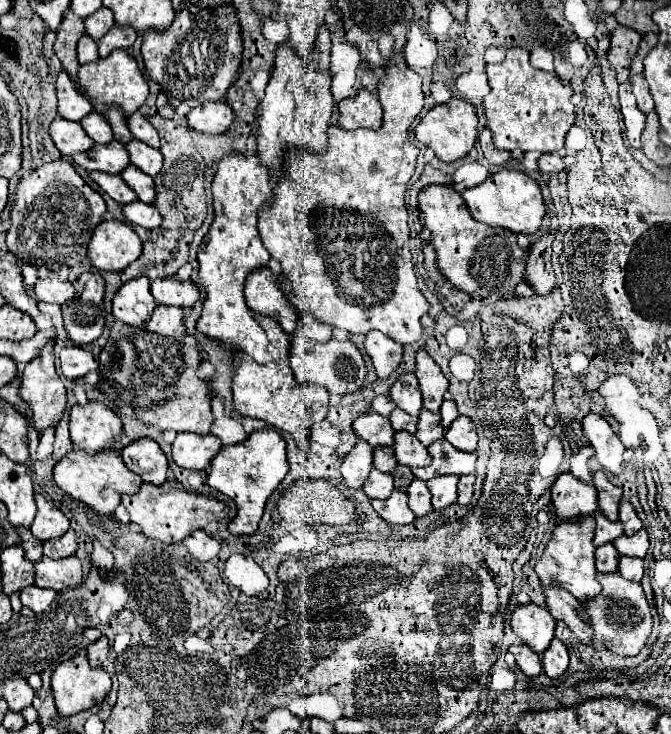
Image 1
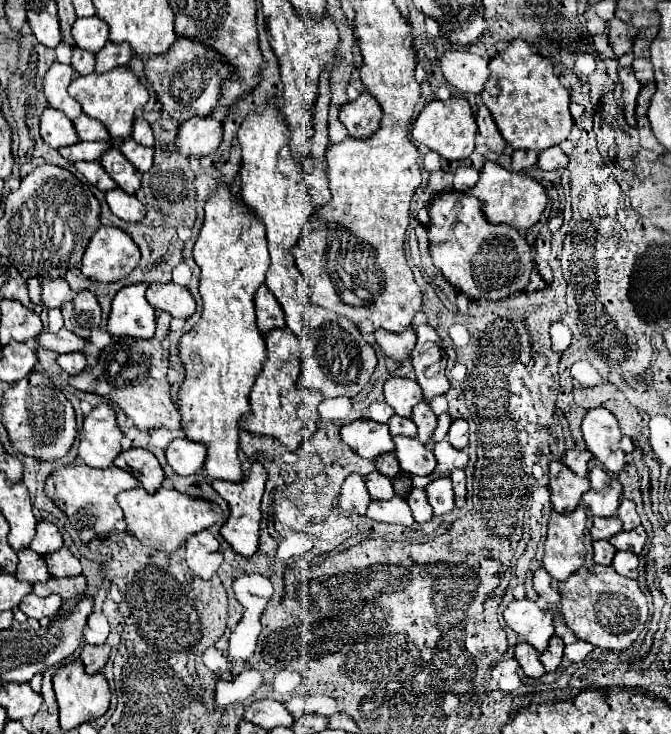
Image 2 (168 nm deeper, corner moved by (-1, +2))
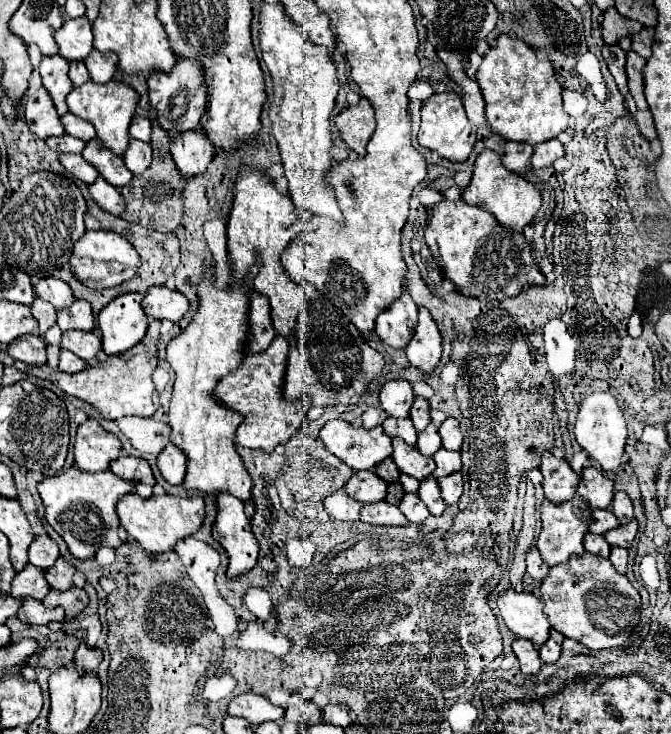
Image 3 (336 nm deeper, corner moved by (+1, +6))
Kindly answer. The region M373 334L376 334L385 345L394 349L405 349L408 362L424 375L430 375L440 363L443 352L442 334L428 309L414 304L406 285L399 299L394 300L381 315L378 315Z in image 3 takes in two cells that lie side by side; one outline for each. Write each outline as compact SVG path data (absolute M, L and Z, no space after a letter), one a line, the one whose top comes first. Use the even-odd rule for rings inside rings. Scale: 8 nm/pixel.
M405 285L399 299L394 300L381 315L378 315L373 334L385 345L394 349L405 349L406 344L411 341L411 336L414 336L418 312L419 306L414 304Z
M419 306L414 336L411 336L411 341L405 347L408 362L424 375L430 375L440 363L443 352L442 341L442 334L433 316L426 307Z

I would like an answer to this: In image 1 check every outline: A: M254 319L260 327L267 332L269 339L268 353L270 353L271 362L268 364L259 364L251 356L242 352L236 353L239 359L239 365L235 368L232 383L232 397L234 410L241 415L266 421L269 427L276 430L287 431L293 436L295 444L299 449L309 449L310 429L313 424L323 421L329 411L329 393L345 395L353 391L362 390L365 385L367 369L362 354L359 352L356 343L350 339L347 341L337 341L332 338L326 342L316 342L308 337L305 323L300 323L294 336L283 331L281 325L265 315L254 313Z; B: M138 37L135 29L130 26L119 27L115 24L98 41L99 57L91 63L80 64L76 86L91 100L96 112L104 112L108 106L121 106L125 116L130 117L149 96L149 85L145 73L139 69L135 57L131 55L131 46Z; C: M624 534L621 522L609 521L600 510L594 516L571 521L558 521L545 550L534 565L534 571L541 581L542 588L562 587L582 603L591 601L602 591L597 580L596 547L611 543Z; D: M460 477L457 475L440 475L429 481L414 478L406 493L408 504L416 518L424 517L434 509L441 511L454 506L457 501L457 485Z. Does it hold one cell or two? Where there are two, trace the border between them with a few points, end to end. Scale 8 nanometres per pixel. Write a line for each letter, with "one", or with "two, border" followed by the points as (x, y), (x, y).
A: two, border (292, 336), (289, 365), (295, 378), (301, 383), (320, 384), (329, 392)
B: two, border (129, 50), (115, 48), (106, 56), (99, 57)
C: two, border (594, 516), (595, 528), (592, 544), (595, 547)
D: two, border (426, 482), (427, 489), (431, 495), (433, 509)

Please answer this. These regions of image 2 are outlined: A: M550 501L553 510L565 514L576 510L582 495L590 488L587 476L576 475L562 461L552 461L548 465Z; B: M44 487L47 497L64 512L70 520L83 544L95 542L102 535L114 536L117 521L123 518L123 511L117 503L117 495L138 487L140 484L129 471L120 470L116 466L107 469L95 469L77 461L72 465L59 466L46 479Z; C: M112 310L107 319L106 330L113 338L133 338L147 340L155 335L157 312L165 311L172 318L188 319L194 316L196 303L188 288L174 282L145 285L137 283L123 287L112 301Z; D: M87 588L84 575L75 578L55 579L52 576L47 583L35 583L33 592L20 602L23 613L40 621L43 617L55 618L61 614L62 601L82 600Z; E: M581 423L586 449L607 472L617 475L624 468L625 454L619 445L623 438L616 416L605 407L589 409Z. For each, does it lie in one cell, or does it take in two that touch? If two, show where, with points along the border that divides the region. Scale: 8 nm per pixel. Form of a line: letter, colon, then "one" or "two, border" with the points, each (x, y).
A: one
B: one
C: two, border (148, 285), (145, 291), (145, 299), (157, 311)
D: two, border (33, 591), (37, 596), (41, 597), (56, 593), (62, 600)
E: one

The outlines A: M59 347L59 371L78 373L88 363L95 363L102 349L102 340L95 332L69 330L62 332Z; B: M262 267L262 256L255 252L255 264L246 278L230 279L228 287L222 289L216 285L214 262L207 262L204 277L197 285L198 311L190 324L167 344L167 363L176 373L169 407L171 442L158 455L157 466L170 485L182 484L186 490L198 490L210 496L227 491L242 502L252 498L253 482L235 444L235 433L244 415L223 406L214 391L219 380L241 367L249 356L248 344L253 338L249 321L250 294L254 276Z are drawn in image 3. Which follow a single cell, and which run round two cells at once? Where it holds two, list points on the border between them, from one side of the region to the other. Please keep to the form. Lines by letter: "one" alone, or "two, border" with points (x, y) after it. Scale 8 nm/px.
A: two, border (61, 350), (63, 348), (70, 350), (88, 362)
B: two, border (171, 443), (186, 458), (186, 469), (182, 483)

